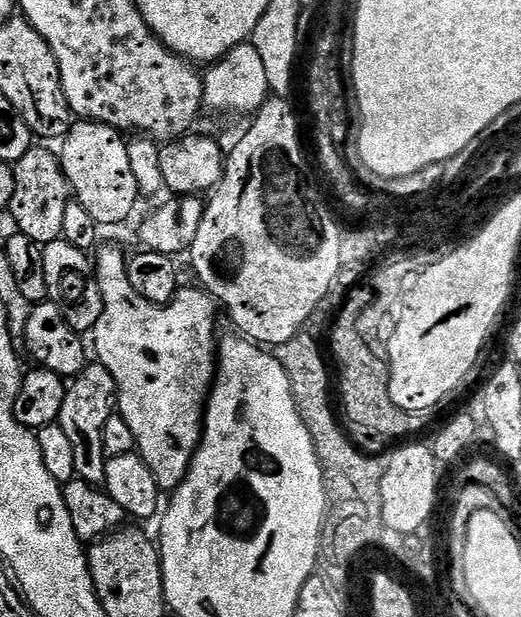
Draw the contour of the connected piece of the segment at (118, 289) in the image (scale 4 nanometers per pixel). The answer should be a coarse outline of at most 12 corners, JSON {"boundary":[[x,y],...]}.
{"boundary":[[94,255],[95,358],[161,492],[184,479],[216,377],[217,308]]}

